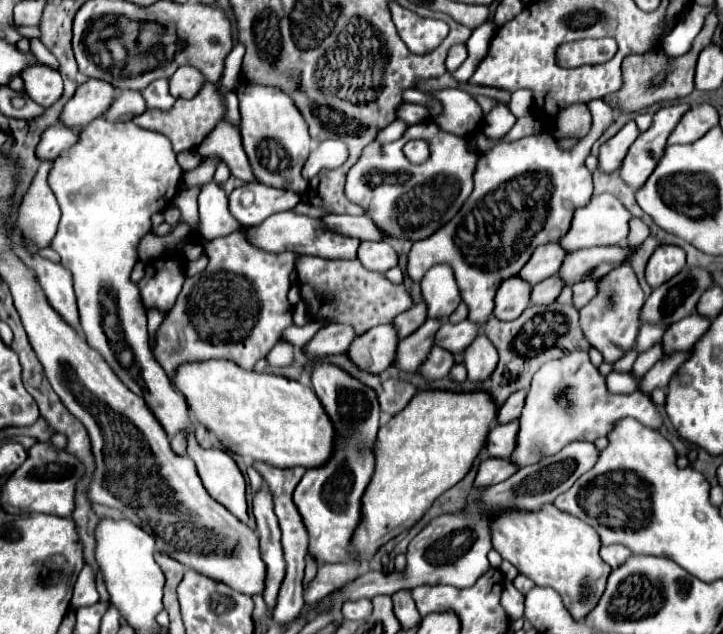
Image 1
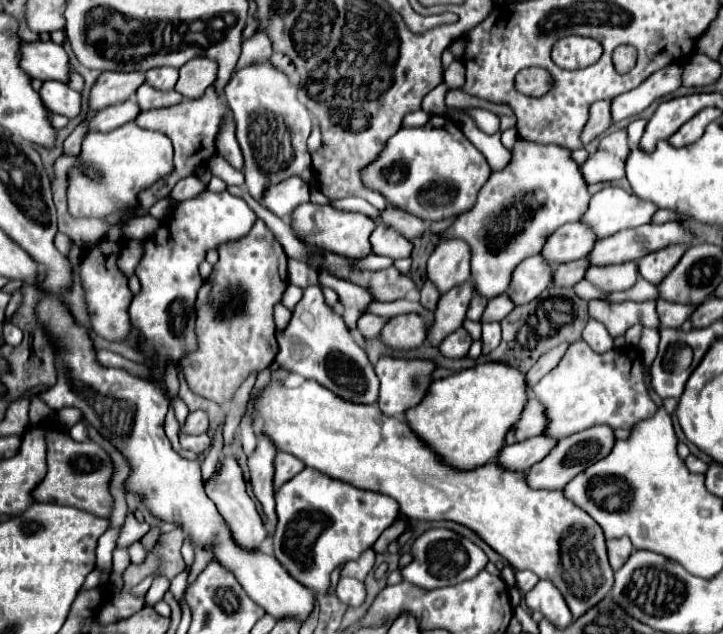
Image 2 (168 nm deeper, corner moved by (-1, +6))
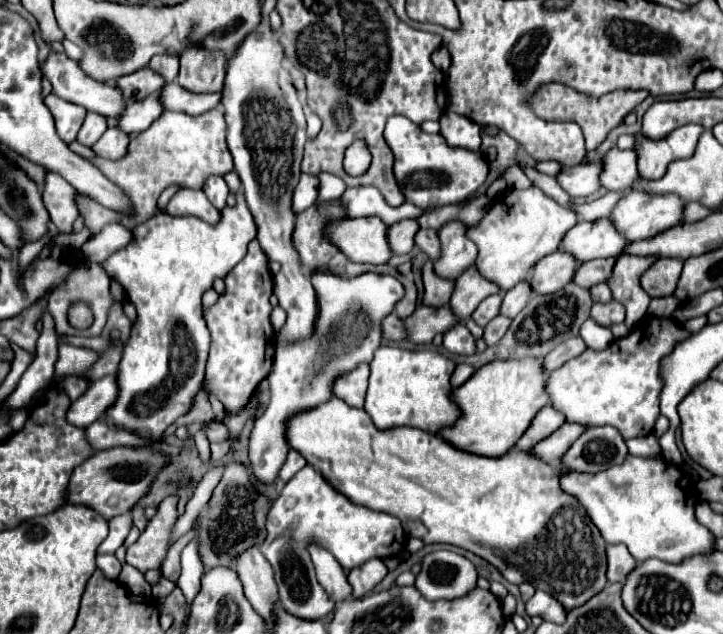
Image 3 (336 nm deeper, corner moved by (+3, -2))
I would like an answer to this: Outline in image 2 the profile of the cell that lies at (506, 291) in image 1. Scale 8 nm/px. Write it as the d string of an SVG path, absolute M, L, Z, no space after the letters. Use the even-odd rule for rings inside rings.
M535 254L525 258L515 268L509 296L513 296L517 306L521 306L537 298L551 284L553 284L553 266L541 254Z

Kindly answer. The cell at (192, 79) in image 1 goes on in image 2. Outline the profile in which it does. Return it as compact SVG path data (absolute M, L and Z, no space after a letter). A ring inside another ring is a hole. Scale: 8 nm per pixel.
M193 58L179 68L179 82L175 88L185 98L201 98L215 80L217 62L211 58Z

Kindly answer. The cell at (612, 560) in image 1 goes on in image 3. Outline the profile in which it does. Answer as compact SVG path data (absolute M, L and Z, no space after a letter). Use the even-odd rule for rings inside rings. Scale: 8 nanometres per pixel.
M615 544L615 546L607 546L607 580L613 582L623 582L625 576L637 566L635 558L631 556L631 552L625 548L625 544Z

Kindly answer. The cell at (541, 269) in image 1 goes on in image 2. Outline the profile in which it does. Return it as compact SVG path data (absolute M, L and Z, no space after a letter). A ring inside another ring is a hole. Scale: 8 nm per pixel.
M571 222L557 228L549 236L541 254L551 264L563 264L563 262L585 258L593 250L595 242L597 242L597 236L587 224Z

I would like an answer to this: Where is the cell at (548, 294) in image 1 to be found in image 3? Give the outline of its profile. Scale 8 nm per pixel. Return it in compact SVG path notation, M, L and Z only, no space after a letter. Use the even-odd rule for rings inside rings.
M599 258L599 260L589 260L577 266L577 272L573 276L575 284L581 284L581 288L591 288L599 282L605 282L611 274L615 260L613 258Z

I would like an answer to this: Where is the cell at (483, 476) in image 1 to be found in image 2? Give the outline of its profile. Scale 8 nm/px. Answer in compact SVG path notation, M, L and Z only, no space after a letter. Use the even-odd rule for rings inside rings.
M541 434L513 446L505 446L497 456L497 462L509 470L529 470L533 464L541 462L555 446L557 438Z

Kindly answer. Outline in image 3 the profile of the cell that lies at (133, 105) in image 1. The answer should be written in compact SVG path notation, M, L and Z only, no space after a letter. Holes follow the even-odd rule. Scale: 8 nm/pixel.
M177 82L165 84L159 96L161 96L161 104L165 104L165 110L185 112L189 116L199 116L211 108L217 108L221 100L221 94L193 94L181 88Z

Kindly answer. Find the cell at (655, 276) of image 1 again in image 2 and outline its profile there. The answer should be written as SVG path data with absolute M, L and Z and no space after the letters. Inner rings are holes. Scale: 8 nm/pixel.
M667 246L639 260L639 274L651 284L659 284L681 260L687 246Z

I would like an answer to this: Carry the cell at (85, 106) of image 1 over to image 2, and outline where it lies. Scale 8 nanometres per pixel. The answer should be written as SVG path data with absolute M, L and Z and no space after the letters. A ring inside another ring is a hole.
M103 72L95 82L89 98L89 108L101 110L109 104L125 102L135 96L135 90L145 82L141 72Z

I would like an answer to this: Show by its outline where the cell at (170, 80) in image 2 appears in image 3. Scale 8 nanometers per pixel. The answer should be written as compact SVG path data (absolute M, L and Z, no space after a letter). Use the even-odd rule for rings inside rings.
M153 56L153 60L149 62L149 68L153 68L153 72L163 76L163 80L169 84L179 74L179 58L177 56Z

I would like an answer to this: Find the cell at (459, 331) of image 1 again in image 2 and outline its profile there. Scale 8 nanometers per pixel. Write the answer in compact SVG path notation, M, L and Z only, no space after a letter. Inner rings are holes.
M503 292L503 294L499 294L499 296L495 296L495 298L489 300L489 304L487 304L485 312L483 312L481 322L495 322L495 320L499 322L499 320L503 320L513 308L515 308L513 300L509 298L507 292Z

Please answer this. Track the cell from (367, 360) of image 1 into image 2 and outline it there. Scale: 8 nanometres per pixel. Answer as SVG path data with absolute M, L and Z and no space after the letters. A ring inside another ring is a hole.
M399 314L387 322L381 340L397 350L413 350L427 340L427 324L419 314Z

